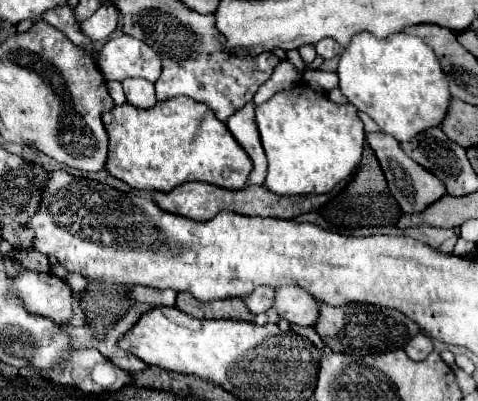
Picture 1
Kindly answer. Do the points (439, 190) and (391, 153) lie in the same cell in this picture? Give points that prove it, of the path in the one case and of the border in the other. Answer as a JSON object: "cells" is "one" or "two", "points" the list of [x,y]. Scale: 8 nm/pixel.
{"cells":"one","points":[[415,171]]}

